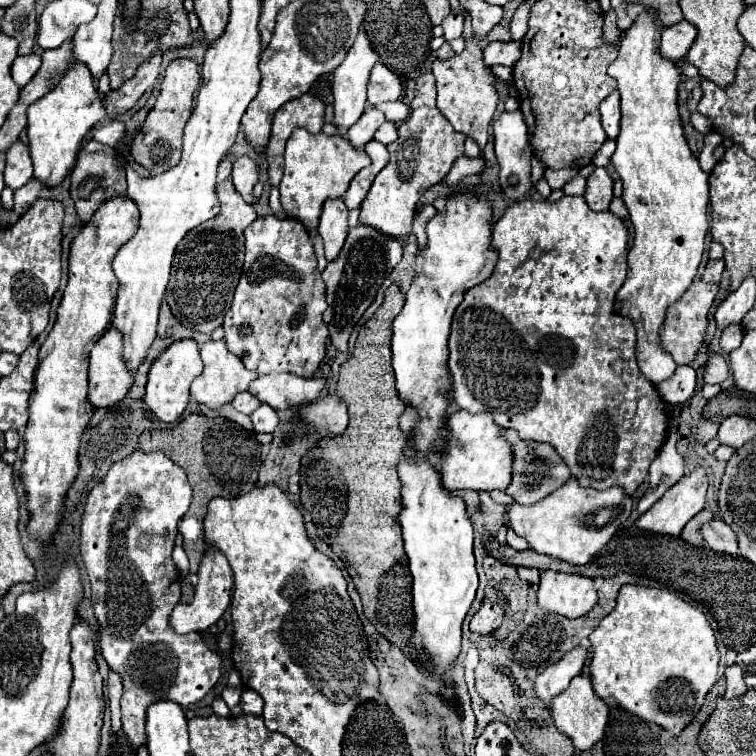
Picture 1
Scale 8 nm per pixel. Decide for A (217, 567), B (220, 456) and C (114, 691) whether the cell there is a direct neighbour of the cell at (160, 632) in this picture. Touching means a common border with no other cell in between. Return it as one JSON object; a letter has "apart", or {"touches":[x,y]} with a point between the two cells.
{"A":{"touches":[174,629]},"B":{"touches":[178,466]},"C":{"touches":[121,696]}}

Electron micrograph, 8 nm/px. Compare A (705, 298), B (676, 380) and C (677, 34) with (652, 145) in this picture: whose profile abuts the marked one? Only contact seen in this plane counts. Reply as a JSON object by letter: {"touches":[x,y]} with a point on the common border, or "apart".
{"A":{"touches":[664,325]},"B":{"touches":[669,376]},"C":{"touches":[661,54]}}

